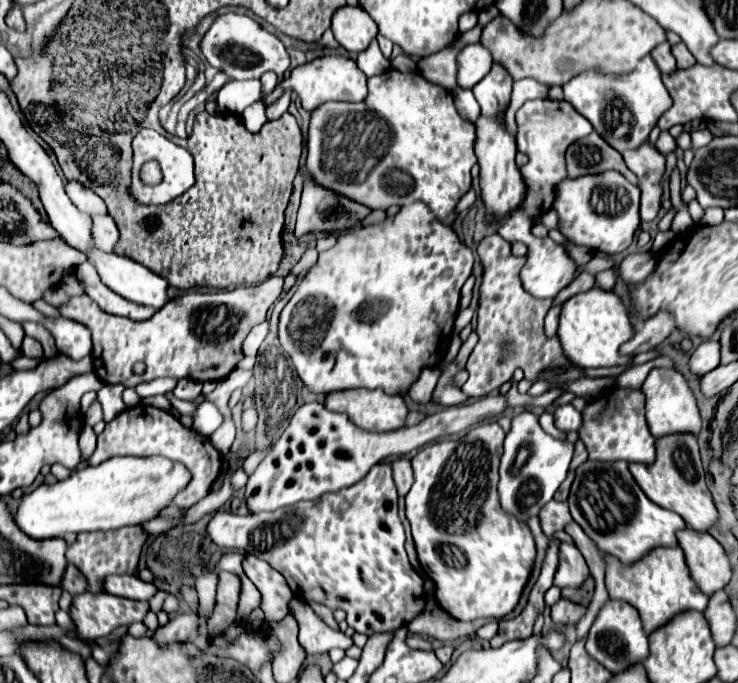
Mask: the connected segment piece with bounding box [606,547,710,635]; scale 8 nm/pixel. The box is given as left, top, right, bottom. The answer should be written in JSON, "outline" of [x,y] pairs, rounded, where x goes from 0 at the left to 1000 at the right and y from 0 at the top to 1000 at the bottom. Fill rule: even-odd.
{"outline":[[[892,801],[881,807],[873,818],[864,824],[846,830],[835,818],[821,816],[821,862],[827,868],[827,877],[840,877],[854,883],[864,892],[875,930],[886,927],[897,915],[908,912],[916,900],[927,895],[957,895],[957,883],[962,880],[949,859],[940,854],[940,848],[932,839],[932,827],[927,821],[927,810],[921,801]]]}

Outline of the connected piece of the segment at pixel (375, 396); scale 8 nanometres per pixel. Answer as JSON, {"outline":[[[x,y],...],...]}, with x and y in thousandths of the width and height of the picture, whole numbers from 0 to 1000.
{"outline":[[[515,570],[453,572],[439,590],[447,602],[469,605],[472,613],[496,631],[534,631],[550,625],[553,596],[542,578],[523,578]]]}

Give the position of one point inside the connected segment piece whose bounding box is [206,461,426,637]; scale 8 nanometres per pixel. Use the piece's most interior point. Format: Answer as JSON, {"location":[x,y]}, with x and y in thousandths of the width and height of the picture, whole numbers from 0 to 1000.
{"location":[469,805]}

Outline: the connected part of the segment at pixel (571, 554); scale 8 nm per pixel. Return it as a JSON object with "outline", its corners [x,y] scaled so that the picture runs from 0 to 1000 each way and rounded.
{"outline":[[[762,792],[762,818],[756,821],[756,836],[751,842],[751,857],[756,859],[783,859],[797,845],[797,830],[786,807]]]}

